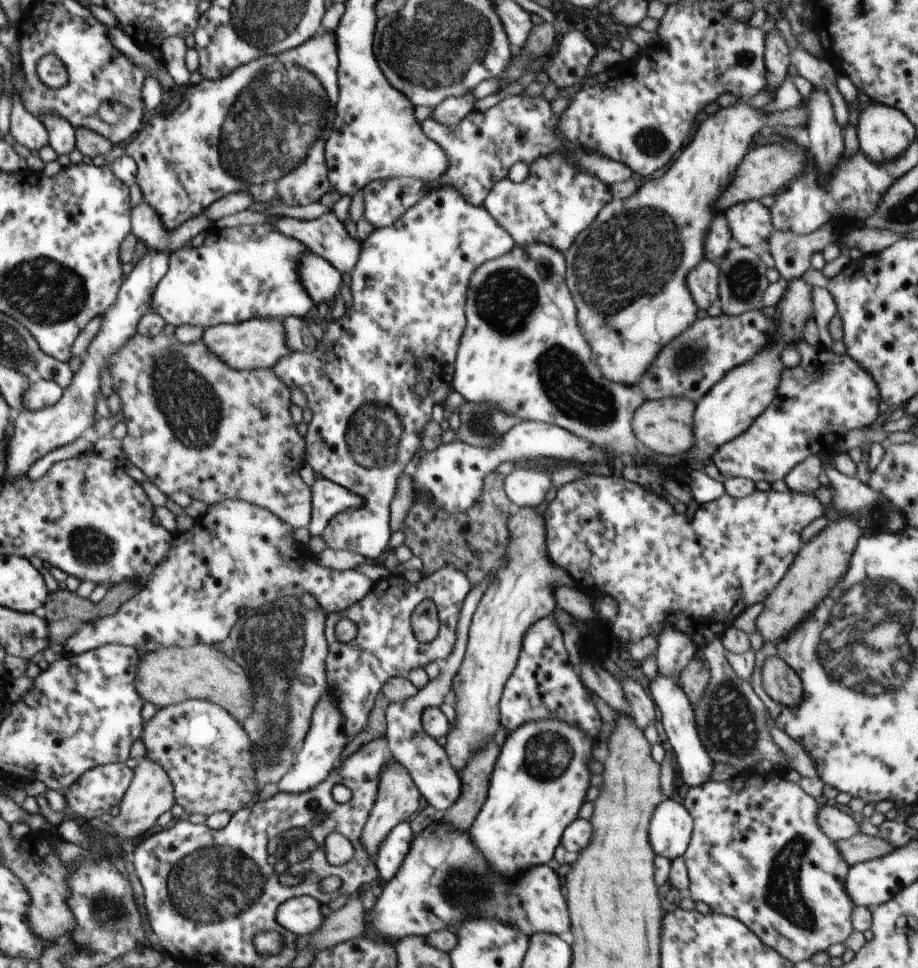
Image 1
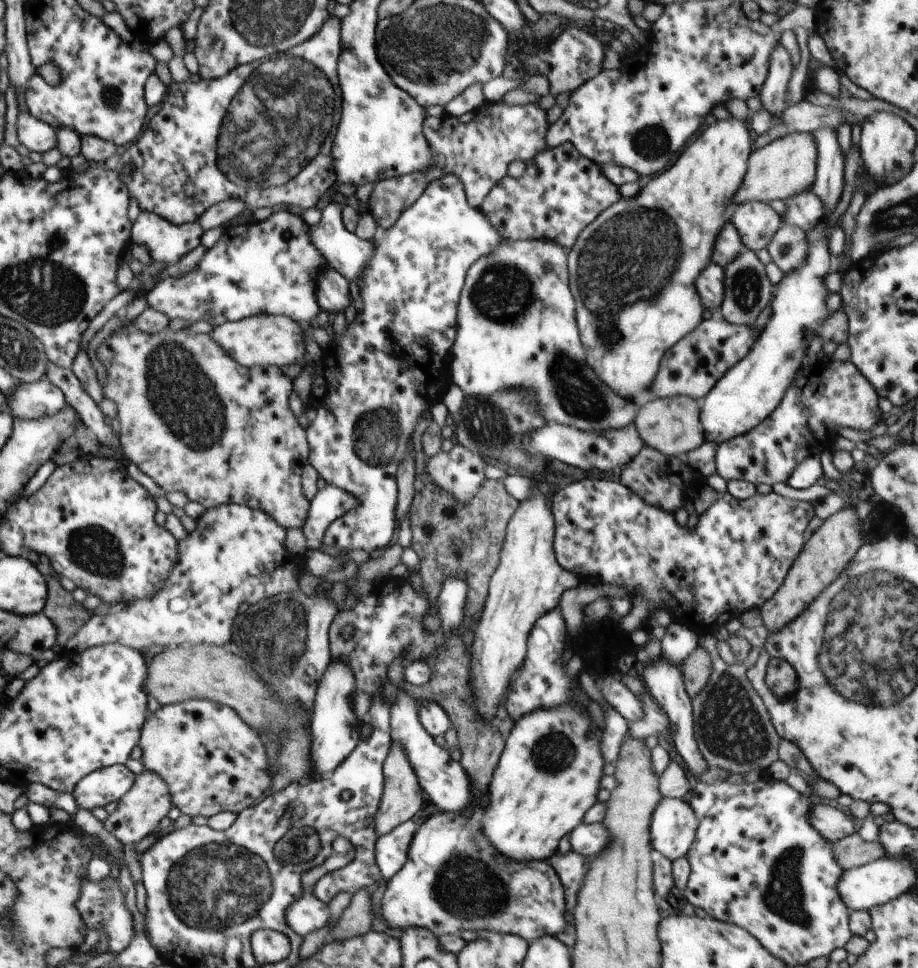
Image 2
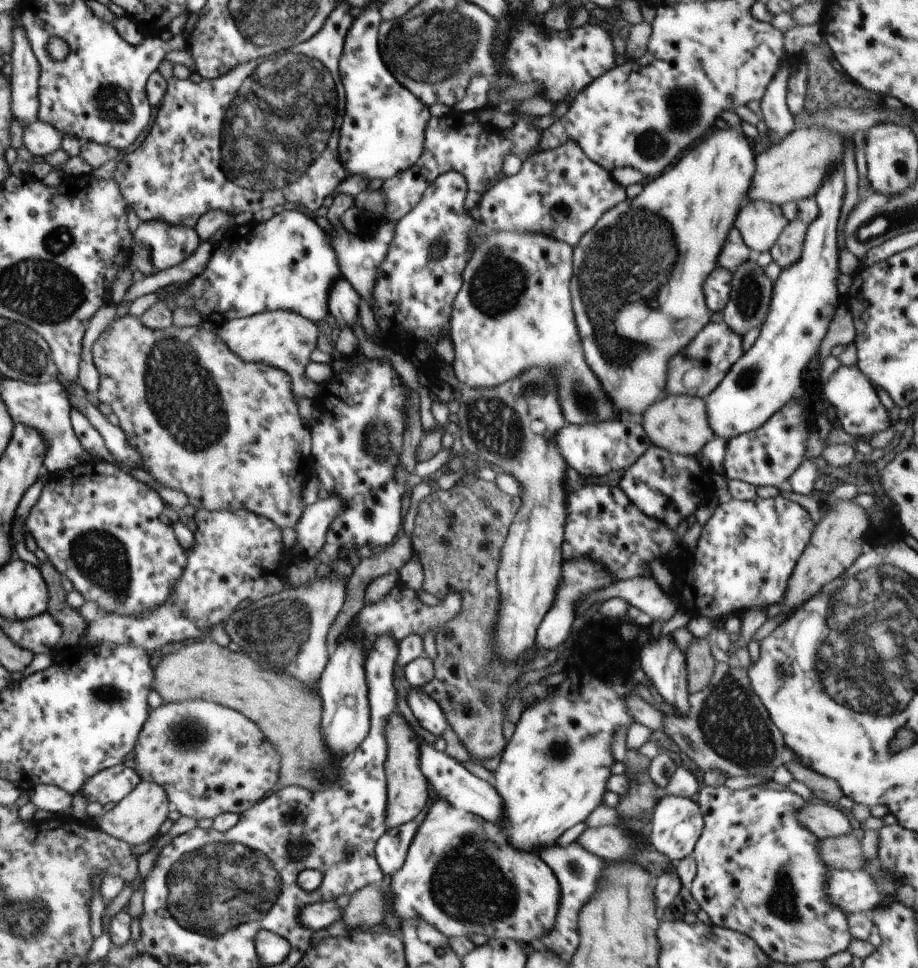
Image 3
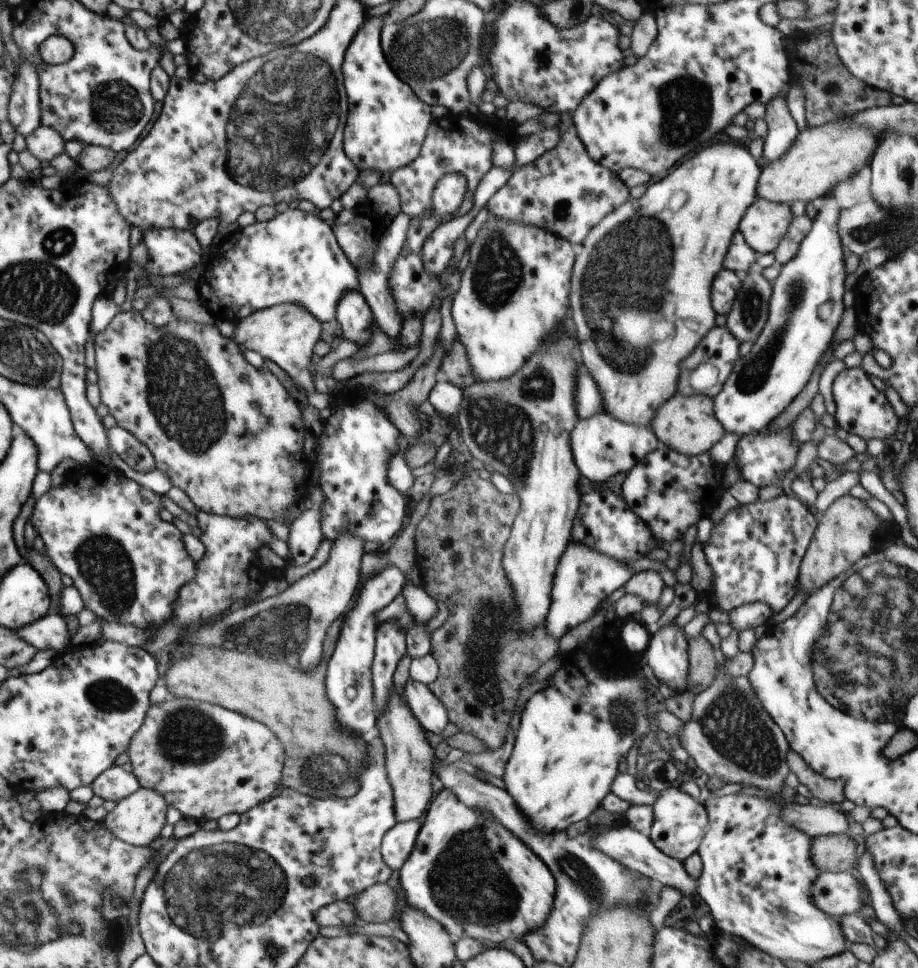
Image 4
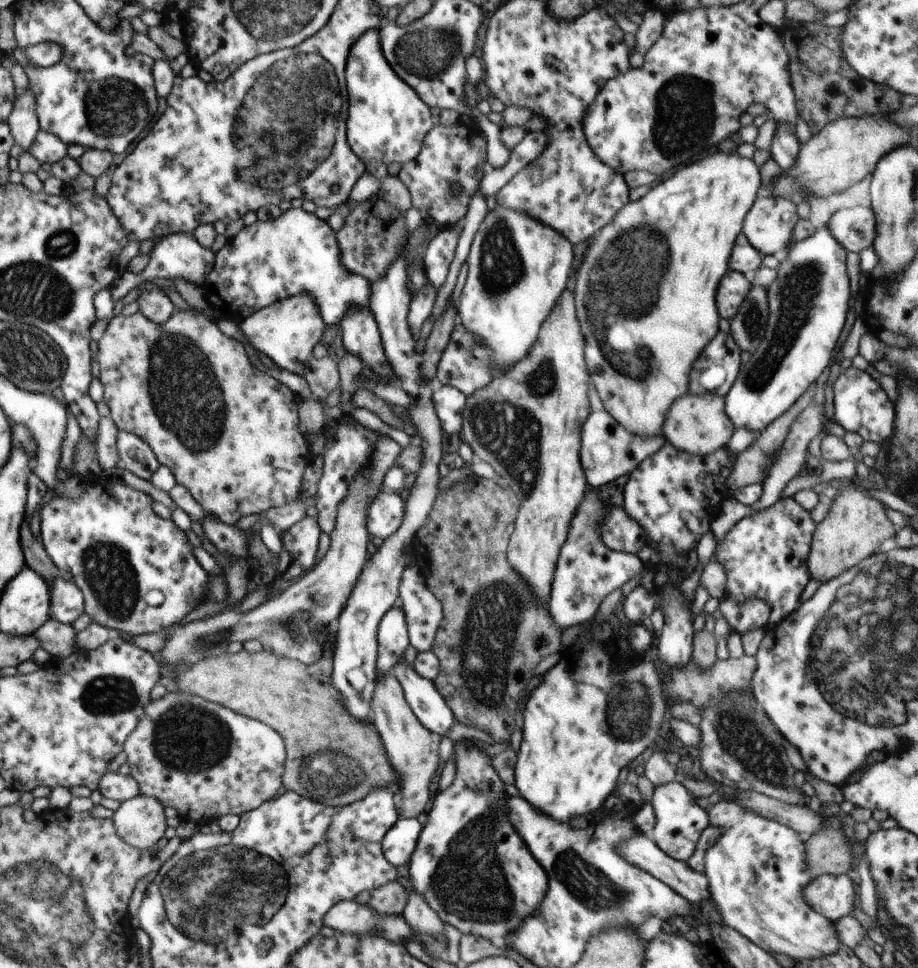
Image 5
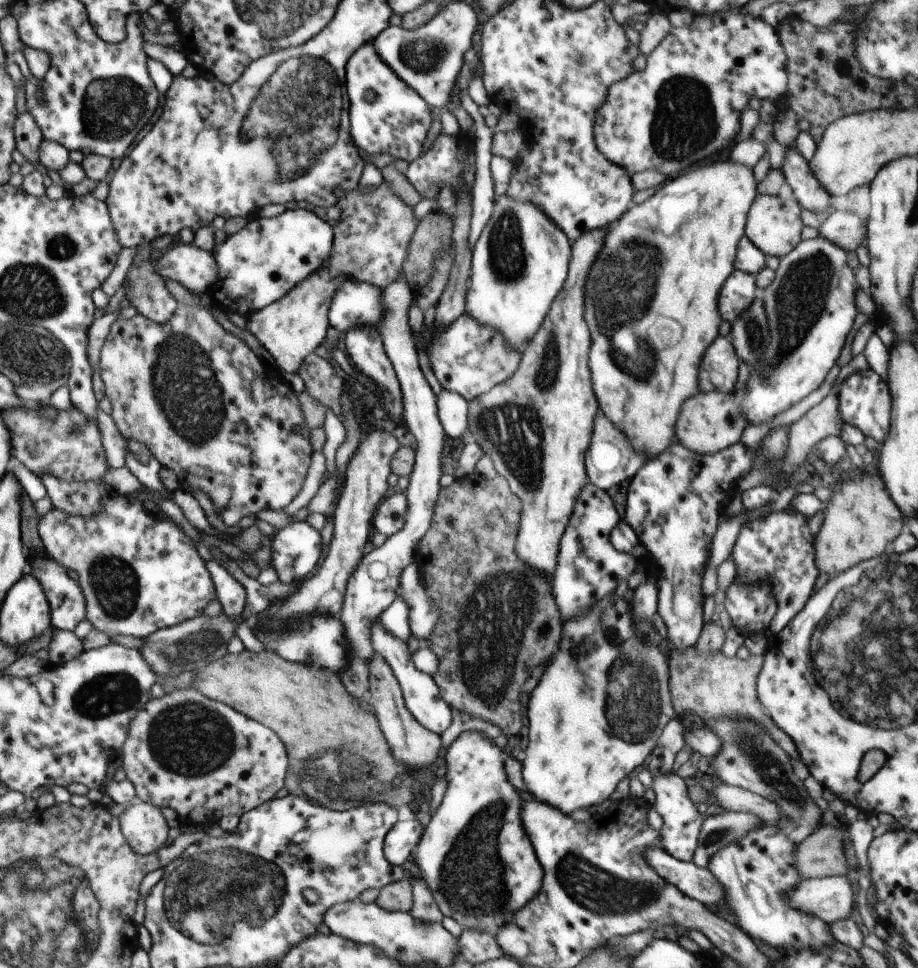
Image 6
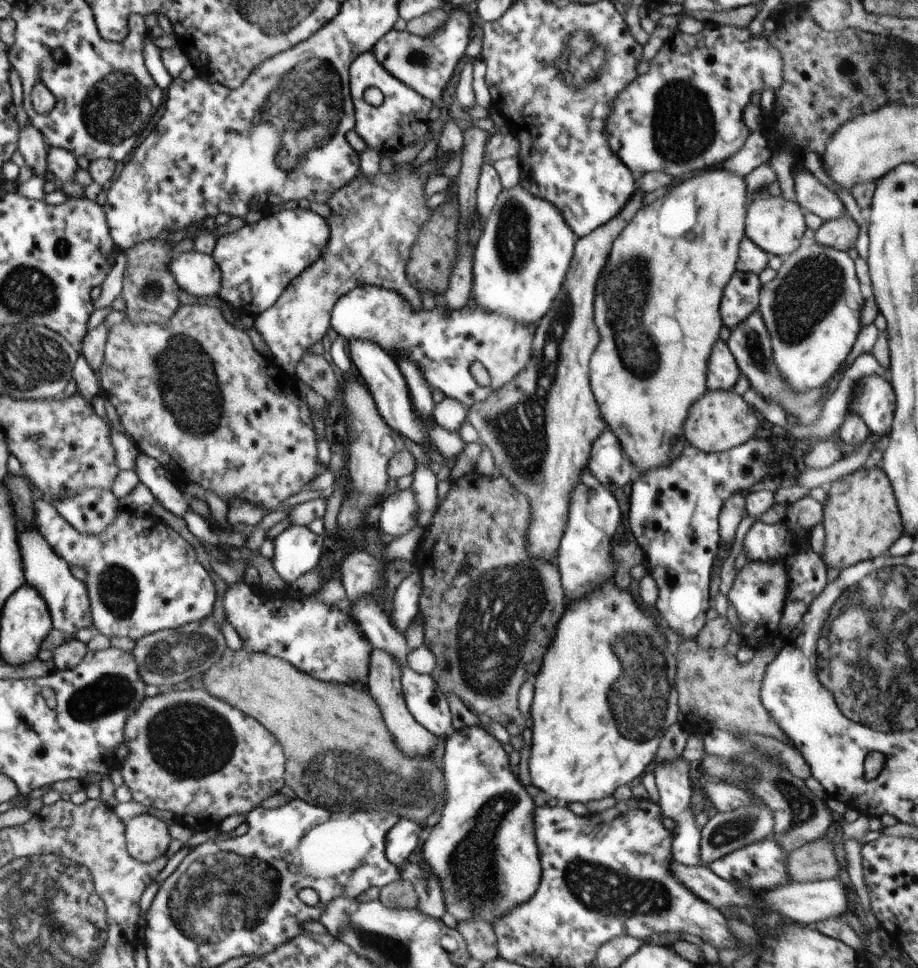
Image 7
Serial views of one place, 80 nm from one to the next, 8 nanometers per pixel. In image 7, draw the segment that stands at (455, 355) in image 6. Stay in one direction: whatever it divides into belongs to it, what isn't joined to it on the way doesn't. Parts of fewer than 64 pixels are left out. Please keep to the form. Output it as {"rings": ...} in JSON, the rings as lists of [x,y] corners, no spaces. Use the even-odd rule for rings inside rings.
{"rings":[[[369,285],[352,288],[344,296],[340,296],[334,309],[330,312],[330,324],[331,328],[338,335],[343,336],[346,342],[354,340],[354,338],[372,340],[374,344],[384,348],[392,357],[400,352],[402,356],[410,358],[420,368],[424,380],[428,380],[432,391],[440,390],[444,397],[448,396],[458,400],[468,410],[474,402],[486,400],[494,390],[498,390],[504,384],[511,382],[520,370],[526,368],[526,364],[528,364],[528,360],[532,356],[532,342],[537,328],[537,324],[526,326],[515,319],[510,320],[510,318],[506,318],[502,314],[480,310],[480,306],[474,304],[472,297],[464,308],[452,310],[452,312],[448,312],[444,305],[440,303],[432,310],[424,310],[424,308],[422,310],[412,310],[399,293]],[[474,362],[480,362],[488,372],[490,376],[490,384],[488,386],[480,386],[476,382],[476,378],[472,376],[470,368]]]}

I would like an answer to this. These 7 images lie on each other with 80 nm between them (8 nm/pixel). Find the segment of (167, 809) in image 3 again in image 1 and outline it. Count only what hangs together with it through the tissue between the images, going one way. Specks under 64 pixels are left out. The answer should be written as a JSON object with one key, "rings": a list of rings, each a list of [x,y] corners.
{"rings":[[[148,758],[139,759],[138,766],[133,770],[132,782],[128,785],[120,801],[120,811],[112,818],[110,824],[114,834],[123,841],[130,838],[142,837],[147,830],[150,830],[156,820],[168,812],[175,805],[174,789],[166,771]]]}

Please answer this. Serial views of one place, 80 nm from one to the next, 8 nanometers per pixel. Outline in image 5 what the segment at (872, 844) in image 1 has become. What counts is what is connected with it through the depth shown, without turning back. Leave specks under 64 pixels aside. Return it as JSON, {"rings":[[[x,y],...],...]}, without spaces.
{"rings":[[[830,826],[820,828],[818,832],[806,837],[805,844],[808,870],[812,872],[813,878],[821,875],[838,875],[851,870],[853,855],[850,844],[848,844],[848,838],[842,834],[842,830],[834,830]]]}

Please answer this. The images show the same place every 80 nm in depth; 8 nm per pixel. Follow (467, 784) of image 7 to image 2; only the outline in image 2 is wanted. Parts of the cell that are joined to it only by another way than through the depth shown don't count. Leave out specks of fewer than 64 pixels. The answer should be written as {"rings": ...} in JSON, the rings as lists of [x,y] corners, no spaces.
{"rings":[[[434,812],[424,823],[418,825],[412,838],[406,863],[386,883],[380,910],[386,925],[392,929],[424,928],[436,937],[458,935],[462,930],[492,930],[500,934],[514,934],[532,944],[542,936],[556,936],[564,930],[564,888],[560,886],[556,872],[545,861],[514,862],[492,848],[484,840],[480,830],[480,817],[462,816],[458,812]]]}

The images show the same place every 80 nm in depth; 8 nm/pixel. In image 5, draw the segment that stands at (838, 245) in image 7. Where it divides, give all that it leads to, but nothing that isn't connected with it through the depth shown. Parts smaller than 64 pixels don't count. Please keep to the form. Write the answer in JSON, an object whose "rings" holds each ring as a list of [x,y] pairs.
{"rings":[[[858,206],[834,212],[828,230],[847,252],[860,253],[876,238],[876,214],[871,207]]]}

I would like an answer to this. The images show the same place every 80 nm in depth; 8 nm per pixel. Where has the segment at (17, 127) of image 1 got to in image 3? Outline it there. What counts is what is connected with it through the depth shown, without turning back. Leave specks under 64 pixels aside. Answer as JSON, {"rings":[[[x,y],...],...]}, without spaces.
{"rings":[[[36,120],[23,127],[23,146],[34,156],[46,157],[62,146],[63,135],[50,124]]]}

